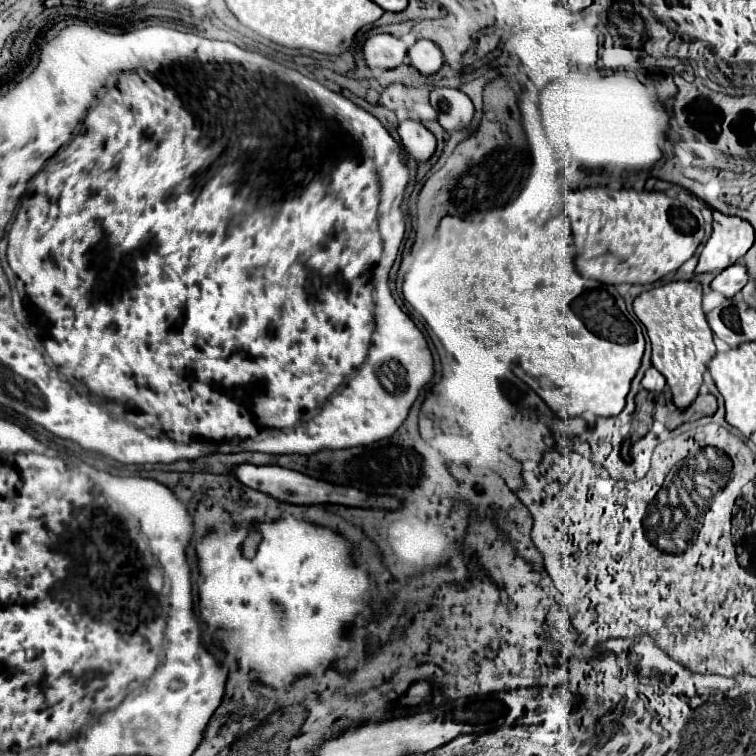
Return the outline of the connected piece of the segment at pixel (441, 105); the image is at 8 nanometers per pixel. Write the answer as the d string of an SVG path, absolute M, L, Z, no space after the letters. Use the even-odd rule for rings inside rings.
M435 88L431 92L431 104L439 112L439 124L447 132L465 128L473 118L473 102L463 90Z

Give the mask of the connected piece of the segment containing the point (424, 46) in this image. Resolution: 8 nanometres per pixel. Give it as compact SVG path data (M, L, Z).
M417 40L409 48L407 58L409 58L409 66L413 66L421 76L431 76L443 66L439 48L429 40Z

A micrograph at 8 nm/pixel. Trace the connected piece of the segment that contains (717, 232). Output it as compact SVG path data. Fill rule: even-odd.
M713 210L713 234L701 250L697 272L723 270L753 246L753 228L747 220Z

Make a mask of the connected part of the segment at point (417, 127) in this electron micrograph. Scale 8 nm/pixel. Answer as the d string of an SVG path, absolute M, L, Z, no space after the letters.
M403 120L399 124L399 136L407 158L413 158L417 162L427 162L435 152L435 136L421 122Z

